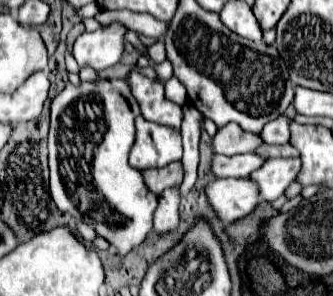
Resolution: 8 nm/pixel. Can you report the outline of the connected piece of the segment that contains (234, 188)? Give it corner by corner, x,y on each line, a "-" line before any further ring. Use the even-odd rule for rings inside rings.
216,179
206,185
206,197
220,221
234,223
254,211
260,197
256,185
244,179

